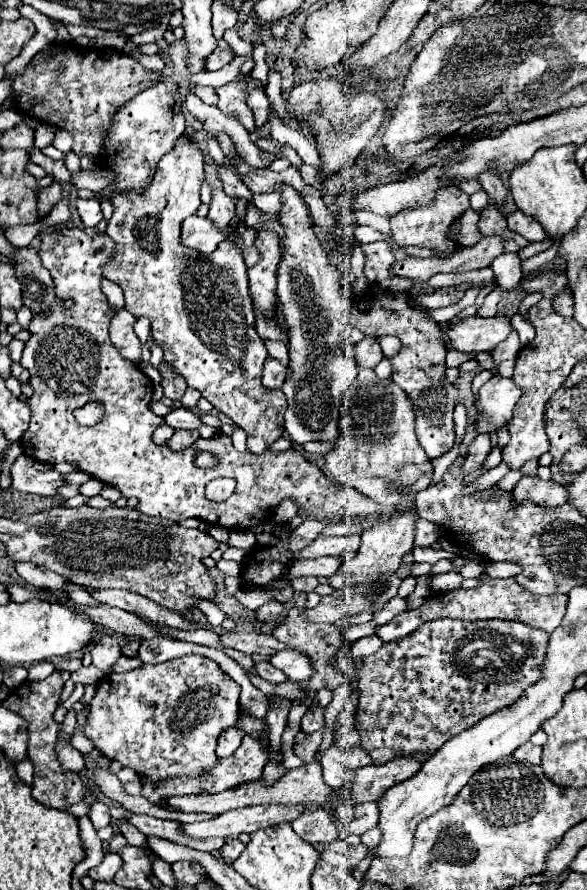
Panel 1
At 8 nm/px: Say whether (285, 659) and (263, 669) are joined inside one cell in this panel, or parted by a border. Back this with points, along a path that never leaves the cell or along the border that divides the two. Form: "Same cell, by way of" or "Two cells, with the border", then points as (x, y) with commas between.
Two cells, with the border (268, 662), (274, 668), (281, 670), (287, 676), (287, 679)

